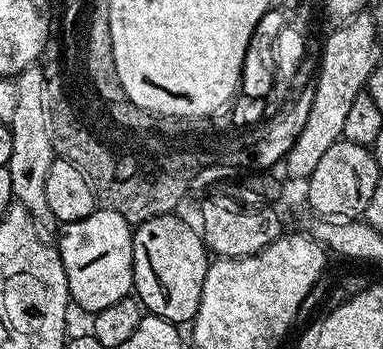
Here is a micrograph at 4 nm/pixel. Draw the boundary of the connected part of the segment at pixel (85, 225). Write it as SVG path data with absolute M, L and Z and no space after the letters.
M98 207L84 219L65 222L61 229L56 248L68 279L70 300L77 308L79 305L87 315L93 315L131 296L134 288L134 235L132 225L124 215Z

